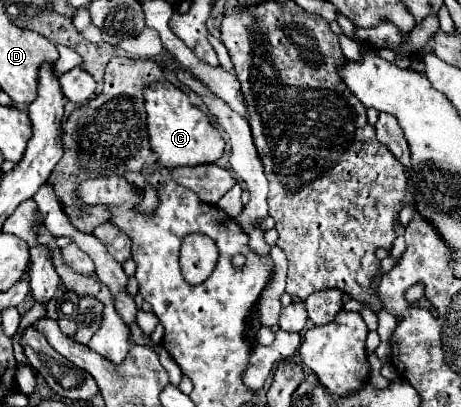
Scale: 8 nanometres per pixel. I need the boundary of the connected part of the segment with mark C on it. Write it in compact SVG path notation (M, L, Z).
M157 81L145 89L147 109L147 133L157 163L163 169L213 165L225 149L225 141L211 119L195 105L191 105L187 93L171 85L169 81Z

